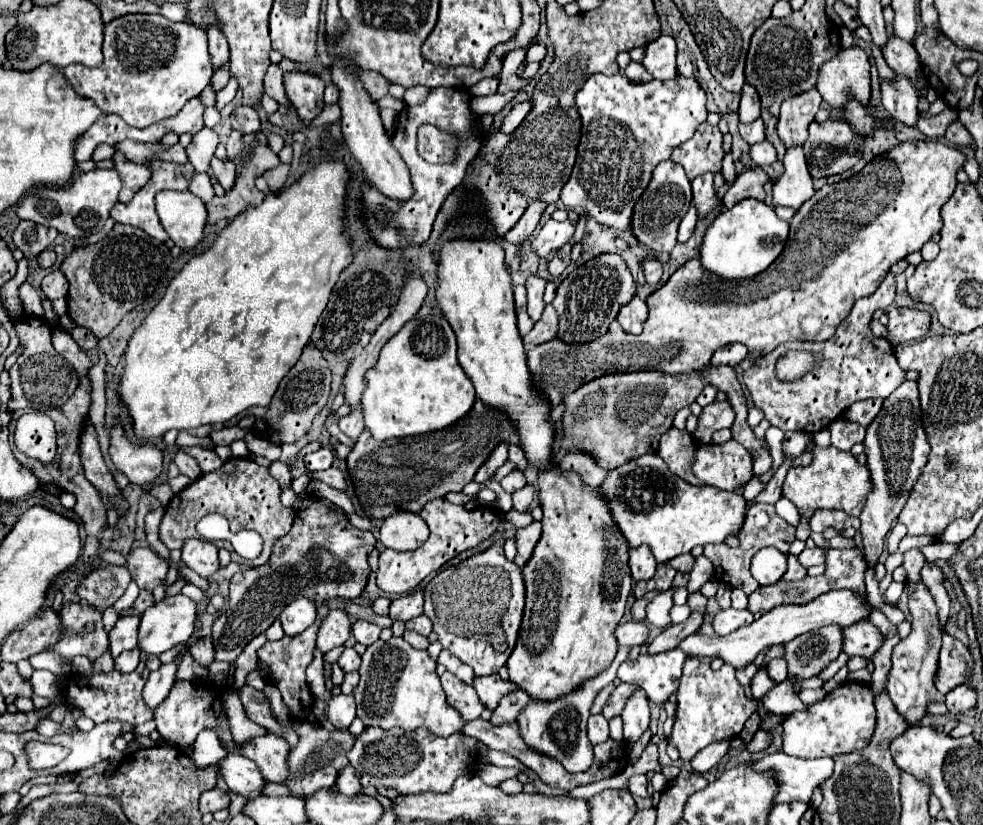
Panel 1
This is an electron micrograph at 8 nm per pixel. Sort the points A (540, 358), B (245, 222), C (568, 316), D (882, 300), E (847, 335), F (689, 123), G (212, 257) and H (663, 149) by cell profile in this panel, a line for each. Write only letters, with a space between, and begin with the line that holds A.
A
B G
C
D E
F H

